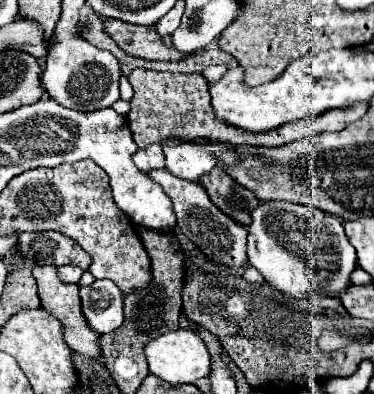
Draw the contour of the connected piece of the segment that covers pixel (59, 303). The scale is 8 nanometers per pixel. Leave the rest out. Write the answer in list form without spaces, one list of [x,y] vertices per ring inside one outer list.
[[[34,266],[32,268],[32,276],[36,278],[36,286],[38,286],[38,296],[40,296],[42,308],[52,312],[52,316],[60,320],[62,330],[64,330],[64,340],[68,340],[68,346],[74,352],[80,352],[82,356],[98,358],[102,354],[100,346],[98,346],[98,334],[94,330],[90,330],[88,324],[84,322],[84,314],[80,310],[78,286],[76,284],[64,284],[58,278],[58,268],[54,268],[54,266]]]

